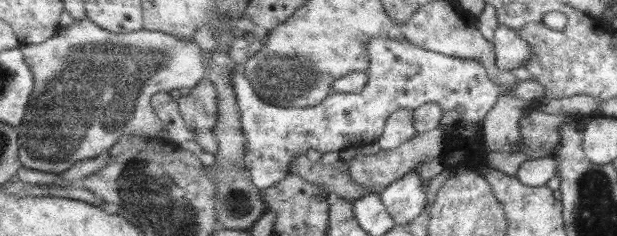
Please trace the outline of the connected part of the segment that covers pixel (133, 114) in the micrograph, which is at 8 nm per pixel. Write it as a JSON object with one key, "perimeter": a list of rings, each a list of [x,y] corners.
{"perimeter":[[[87,17],[83,18],[83,20],[73,22],[67,28],[60,28],[55,35],[41,44],[20,44],[19,47],[23,53],[23,57],[25,57],[25,63],[30,65],[30,69],[33,71],[35,89],[29,100],[25,117],[18,127],[20,129],[18,158],[22,167],[29,168],[30,170],[39,170],[41,172],[60,174],[72,168],[80,161],[103,156],[103,154],[108,153],[113,144],[115,144],[117,139],[123,134],[155,137],[159,132],[164,130],[164,127],[163,122],[153,115],[152,105],[150,104],[151,98],[157,94],[157,92],[169,92],[184,87],[191,90],[199,84],[199,80],[205,79],[205,74],[207,74],[203,64],[205,64],[205,56],[208,53],[199,47],[195,39],[181,39],[170,34],[165,34],[164,32],[150,31],[145,28],[138,31],[115,34],[114,32],[107,32],[105,28],[99,28],[93,20],[89,20]]]}

